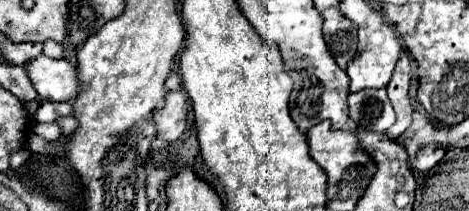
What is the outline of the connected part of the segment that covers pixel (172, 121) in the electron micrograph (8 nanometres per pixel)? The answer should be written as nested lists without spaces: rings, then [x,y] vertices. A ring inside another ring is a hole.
[[[169,91],[165,105],[153,111],[153,121],[157,125],[157,137],[163,141],[177,141],[185,131],[185,117],[187,117],[187,99],[185,91]]]

